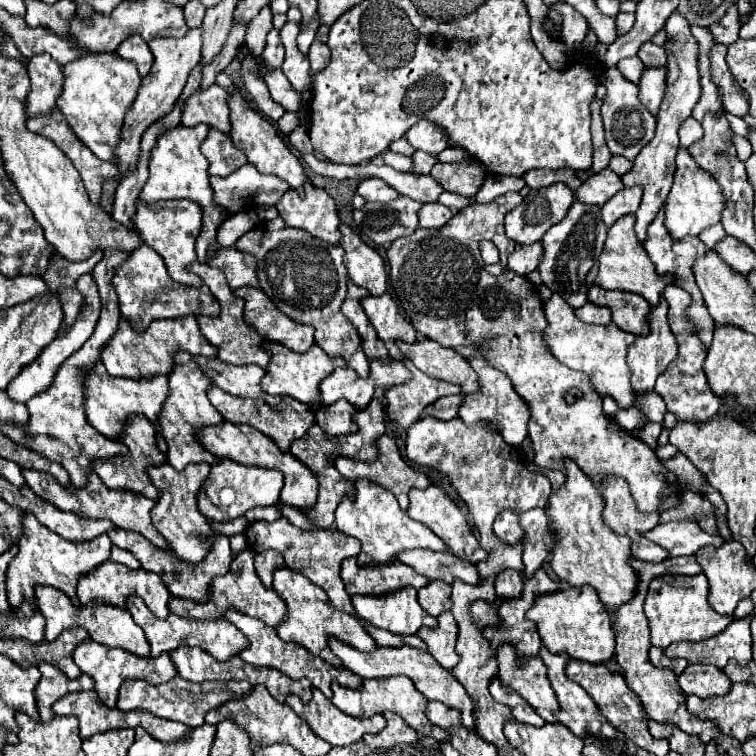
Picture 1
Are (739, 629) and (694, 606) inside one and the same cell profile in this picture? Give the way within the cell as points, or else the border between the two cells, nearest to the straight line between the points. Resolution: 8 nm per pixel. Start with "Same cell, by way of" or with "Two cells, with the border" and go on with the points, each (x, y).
Two cells, with the border (664, 649), (677, 642), (700, 642), (701, 640), (712, 638), (725, 630), (734, 619)

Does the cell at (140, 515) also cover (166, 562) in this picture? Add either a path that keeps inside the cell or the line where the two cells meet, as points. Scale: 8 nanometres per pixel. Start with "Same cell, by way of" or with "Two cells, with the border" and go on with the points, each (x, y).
Two cells, with the border (116, 529), (122, 528), (131, 532), (138, 532), (145, 536), (147, 540), (150, 540), (157, 548), (172, 552)

